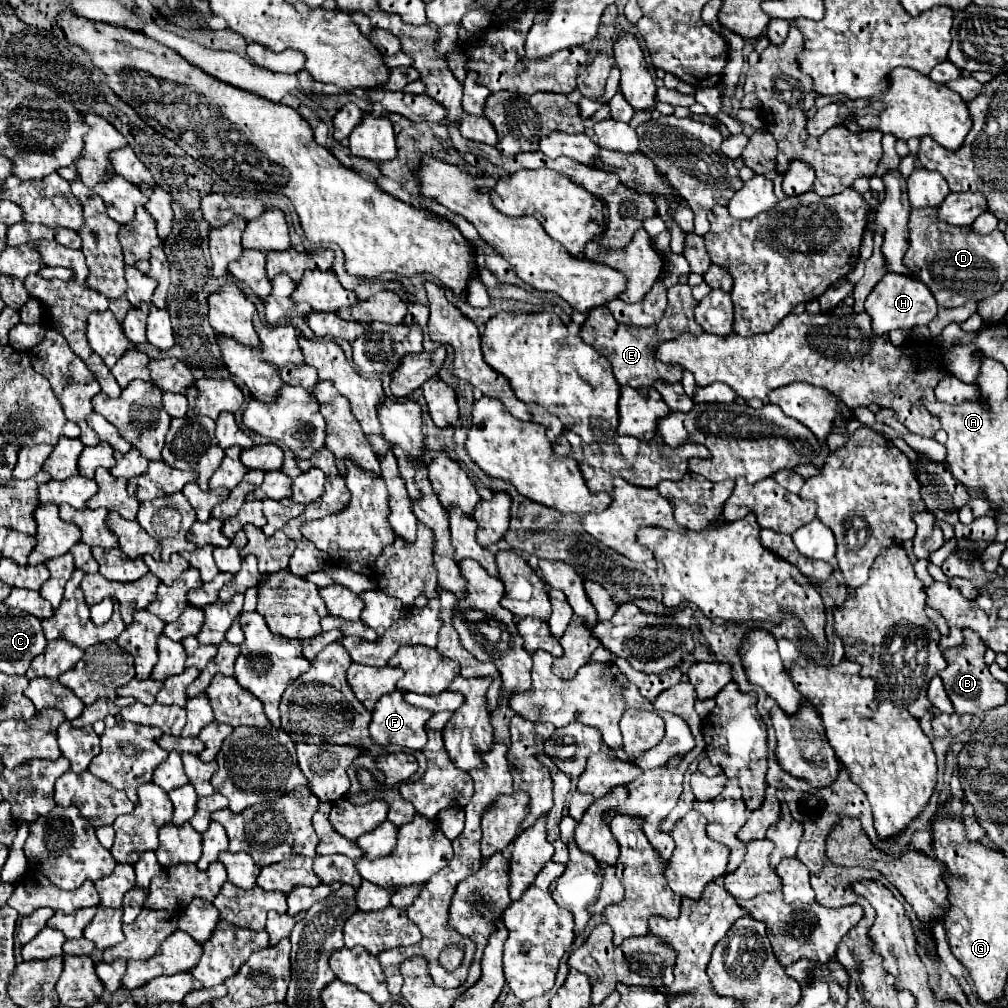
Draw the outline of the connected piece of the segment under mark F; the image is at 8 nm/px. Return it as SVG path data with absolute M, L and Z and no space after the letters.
M395 691L393 695L385 695L375 703L369 733L381 747L399 745L417 751L427 743L423 727L429 717L429 711L405 703L403 693Z

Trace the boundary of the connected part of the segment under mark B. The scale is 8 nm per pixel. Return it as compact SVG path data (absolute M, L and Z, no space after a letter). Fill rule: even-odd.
M963 631L963 643L959 647L949 647L943 651L947 667L939 673L943 679L945 691L955 707L955 713L971 713L971 715L983 715L991 711L993 707L999 707L1007 701L1007 687L999 683L991 673L989 667L983 661L985 643L973 635L973 631Z

